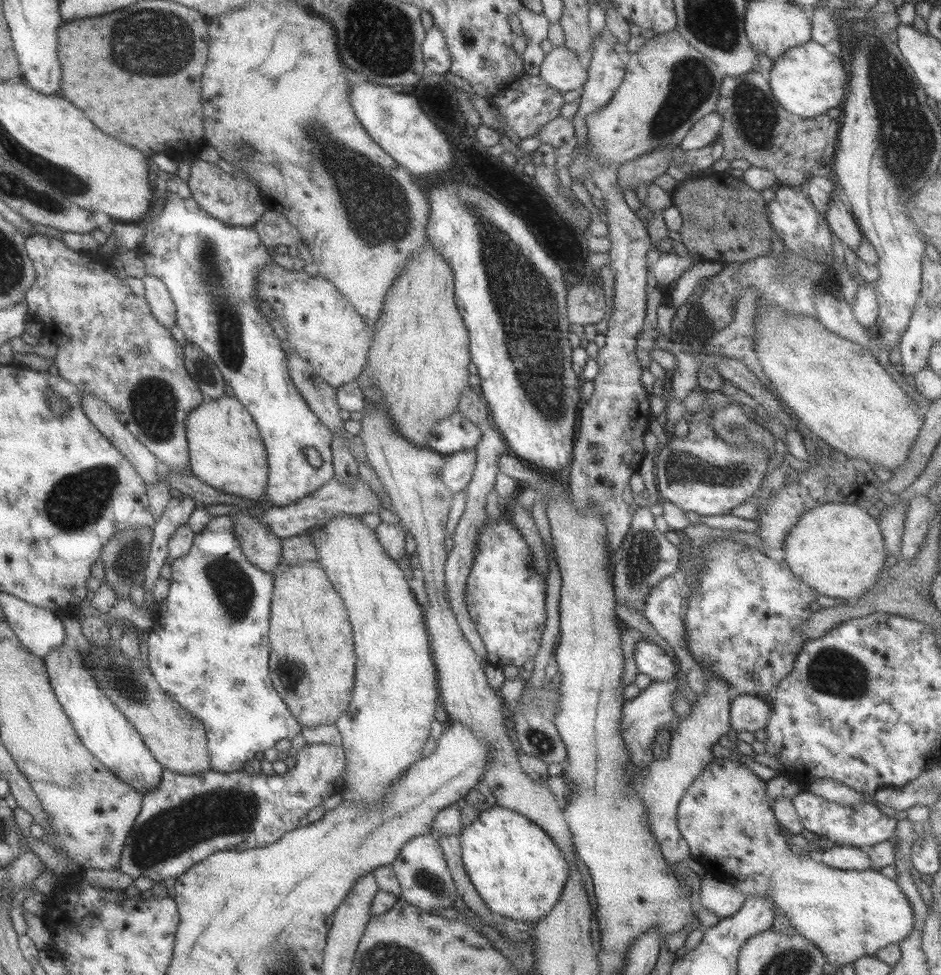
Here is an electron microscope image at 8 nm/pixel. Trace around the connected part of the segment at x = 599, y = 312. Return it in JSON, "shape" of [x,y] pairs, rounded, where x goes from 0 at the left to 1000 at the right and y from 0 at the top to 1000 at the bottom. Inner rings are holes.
{"shape":[[[615,290],[604,298],[603,311],[603,323],[608,332],[632,333],[644,324],[644,306],[638,293]]]}

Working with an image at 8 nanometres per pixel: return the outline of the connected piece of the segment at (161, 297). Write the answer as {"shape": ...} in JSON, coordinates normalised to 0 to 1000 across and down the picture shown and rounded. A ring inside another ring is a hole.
{"shape":[[[156,281],[151,285],[154,293],[154,305],[158,310],[164,326],[172,334],[182,337],[188,333],[188,316],[177,293],[166,283]]]}

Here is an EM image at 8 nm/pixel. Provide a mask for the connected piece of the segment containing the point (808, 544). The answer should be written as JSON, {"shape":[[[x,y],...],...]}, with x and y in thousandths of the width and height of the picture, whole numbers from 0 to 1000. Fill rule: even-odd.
{"shape":[[[884,514],[855,525],[836,548],[833,558],[828,568],[830,575],[871,610],[889,615],[911,614],[922,607],[933,597],[943,575],[933,533],[910,515]]]}

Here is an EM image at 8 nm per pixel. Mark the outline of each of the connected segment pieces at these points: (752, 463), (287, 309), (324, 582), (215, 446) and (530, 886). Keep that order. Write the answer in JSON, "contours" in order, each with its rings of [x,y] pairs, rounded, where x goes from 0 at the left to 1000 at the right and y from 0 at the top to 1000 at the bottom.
{"contours":[[[[748,411],[748,417],[735,424],[735,432],[731,434],[732,445],[726,449],[716,447],[712,450],[710,458],[701,458],[697,465],[699,471],[696,474],[698,478],[697,497],[700,507],[710,515],[722,519],[726,524],[733,523],[746,529],[776,527],[780,520],[791,517],[797,509],[807,505],[811,489],[816,485],[816,476],[819,473],[814,461],[807,455],[782,459],[761,448],[761,444],[757,442],[757,436],[755,436],[755,431],[757,431],[758,423],[761,419],[757,415],[752,415],[752,411]]],[[[290,268],[274,282],[273,303],[291,318],[289,327],[295,326],[303,334],[315,363],[326,369],[355,400],[386,384],[396,352],[397,334],[387,328],[348,285],[340,281],[332,283],[319,275],[306,277]]],[[[336,574],[304,581],[291,593],[286,638],[289,702],[320,745],[357,743],[377,705],[379,673],[369,624]]],[[[250,406],[217,411],[202,423],[198,449],[206,489],[240,507],[270,514],[282,511],[286,491],[282,455],[268,427]]],[[[527,825],[512,832],[487,858],[497,899],[523,936],[536,943],[570,946],[593,927],[606,889],[584,857],[562,839]]]]}

